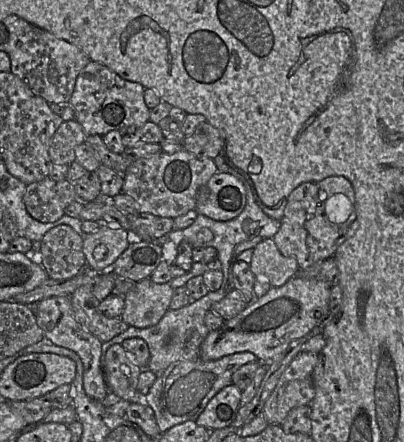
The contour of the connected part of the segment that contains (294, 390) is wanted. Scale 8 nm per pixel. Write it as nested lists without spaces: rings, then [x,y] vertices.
[[[301,351],[290,362],[266,400],[263,414],[268,424],[281,424],[295,407],[309,405],[315,396],[313,372],[318,353]]]

